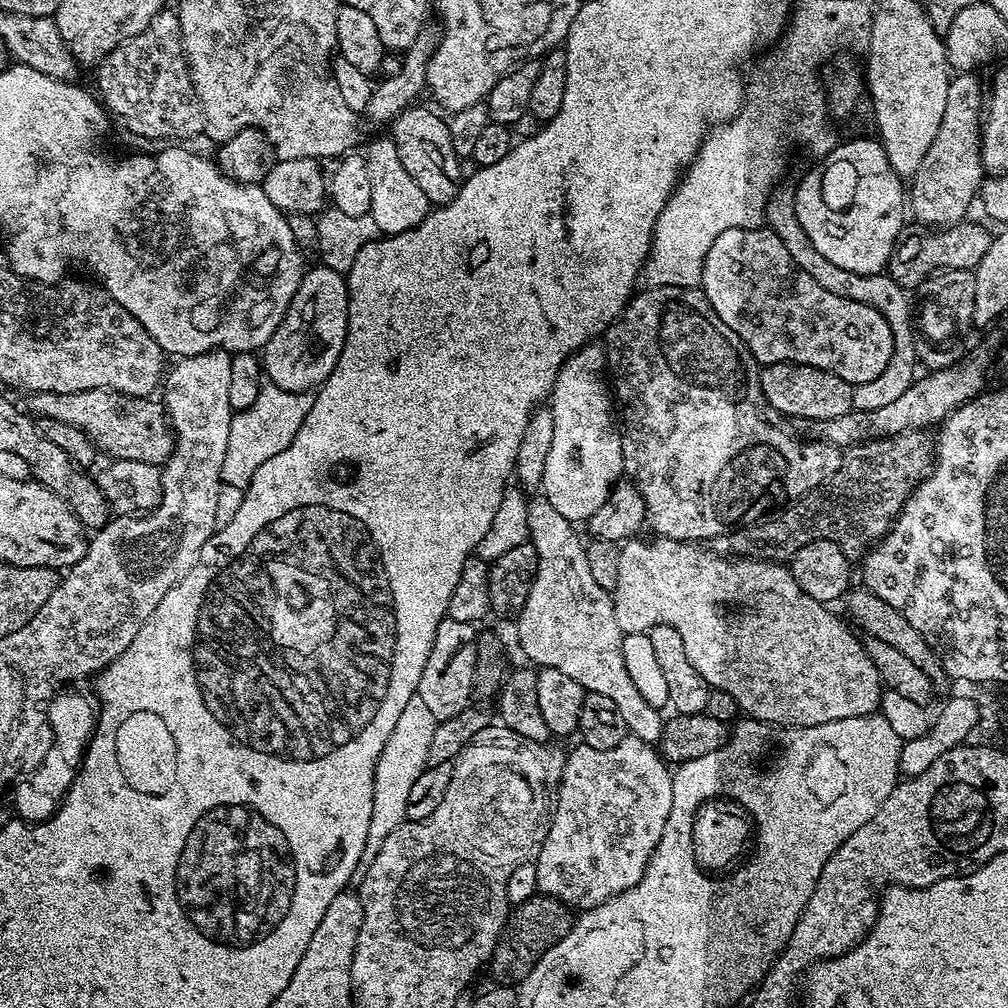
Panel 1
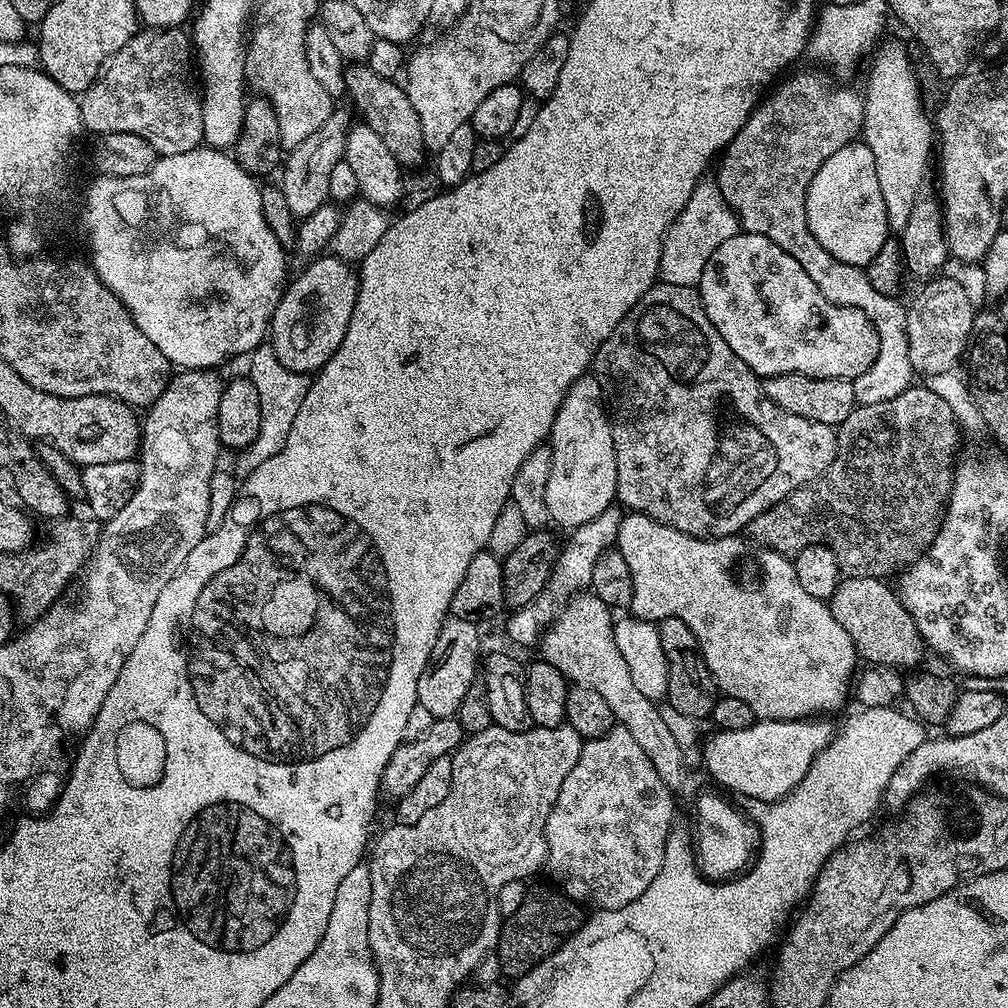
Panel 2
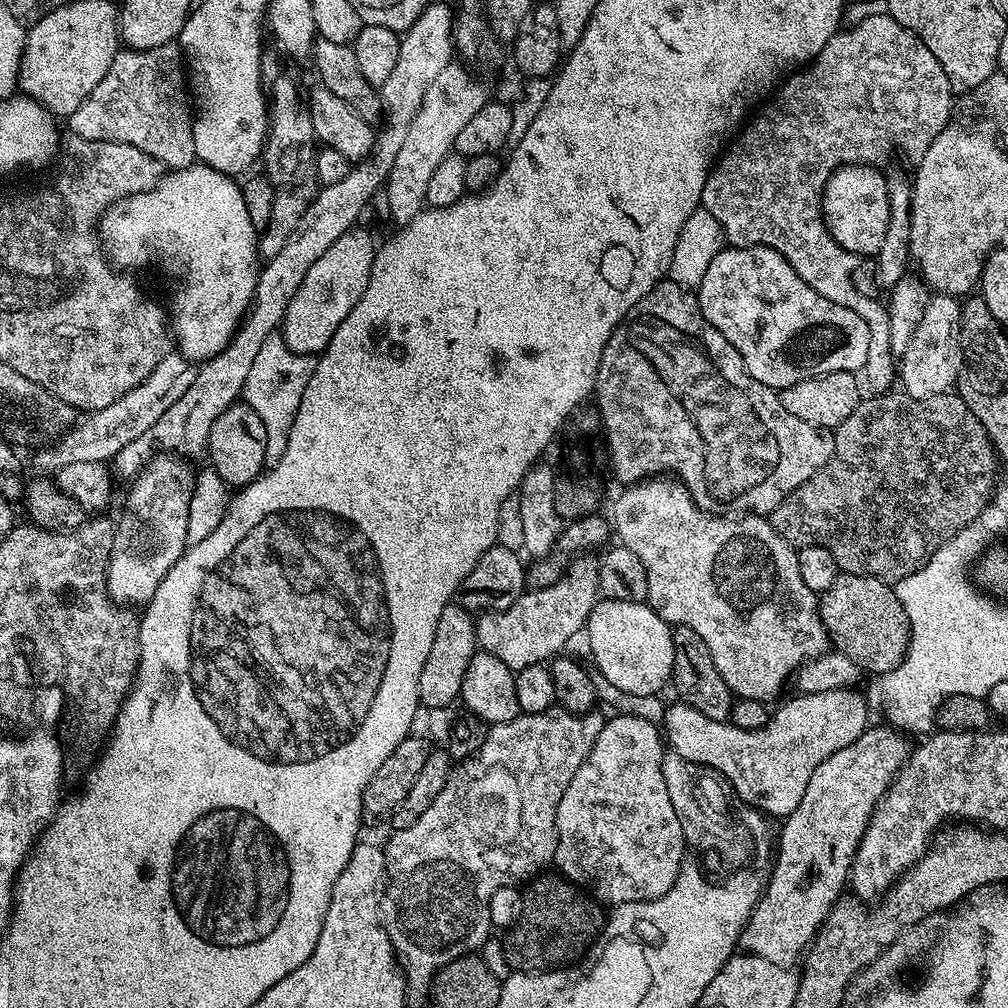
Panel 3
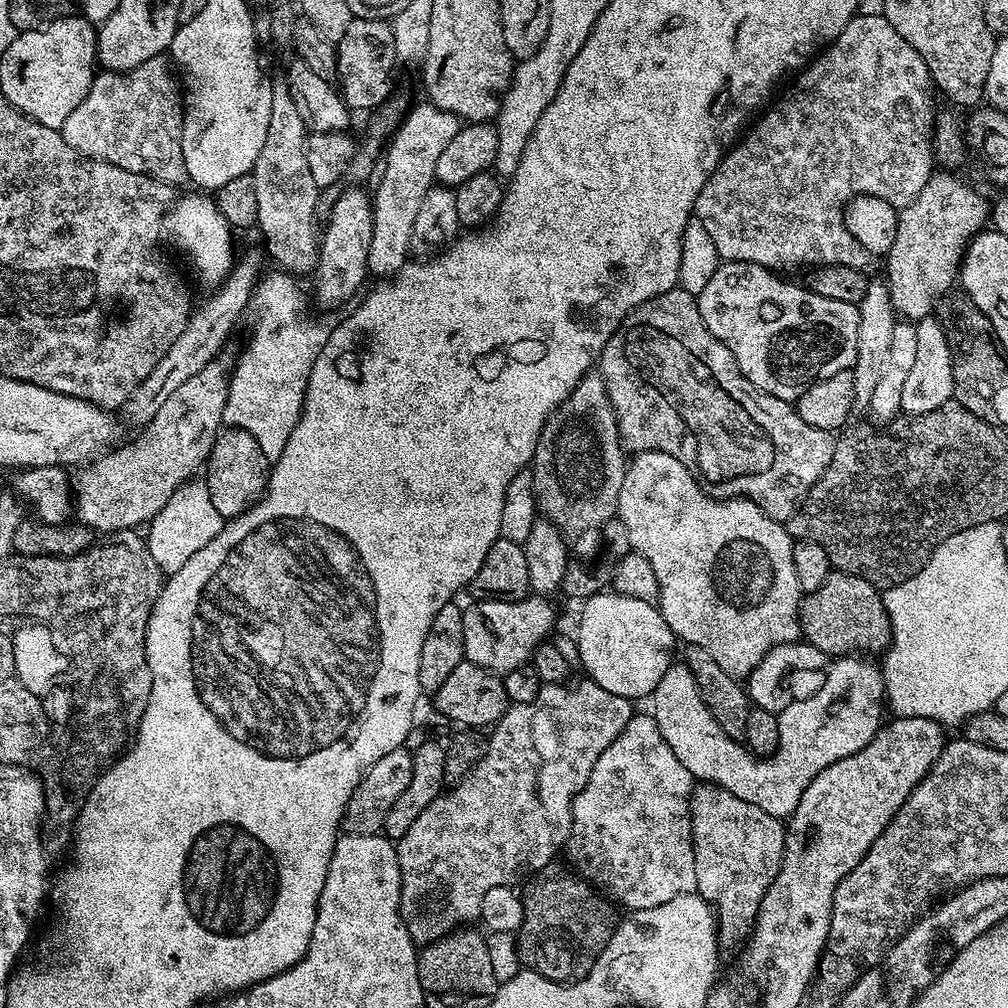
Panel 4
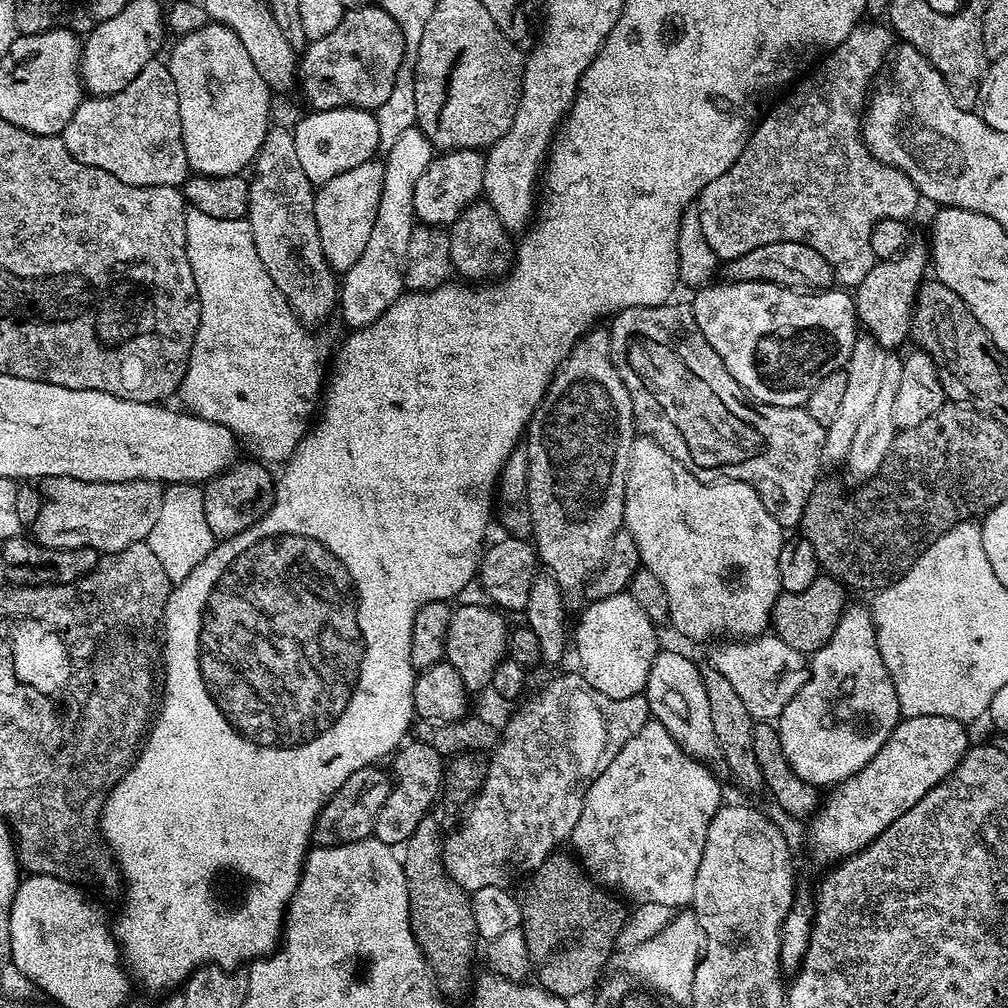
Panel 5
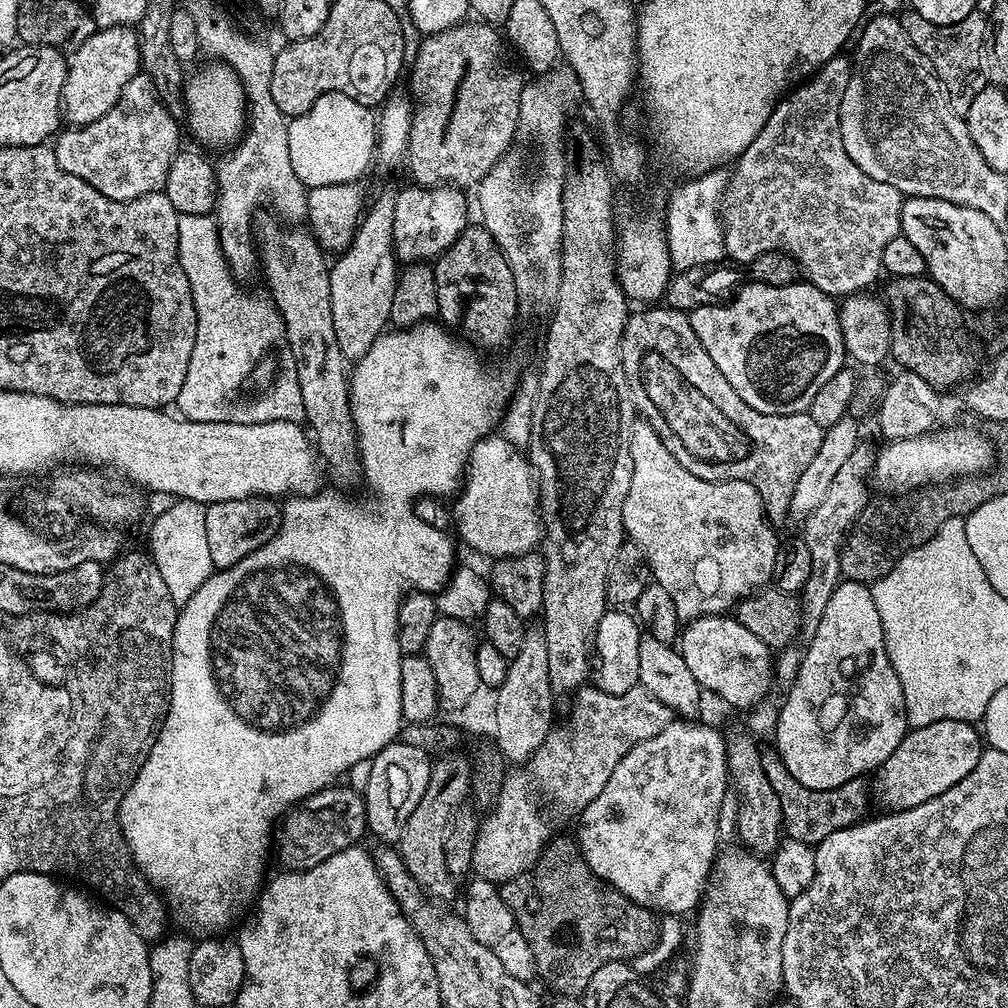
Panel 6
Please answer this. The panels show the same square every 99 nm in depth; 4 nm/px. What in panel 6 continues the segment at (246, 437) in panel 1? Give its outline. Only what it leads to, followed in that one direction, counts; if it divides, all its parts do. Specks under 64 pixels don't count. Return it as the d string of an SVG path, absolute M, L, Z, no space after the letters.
M186 214L178 218L178 258L182 262L182 270L186 270L186 282L190 282L190 294L194 298L194 310L196 311L196 337L194 338L194 351L190 353L190 366L186 366L186 382L182 382L182 390L178 390L178 398L174 405L175 411L179 413L183 419L193 420L194 422L214 422L215 420L233 420L236 424L261 424L262 422L294 422L300 424L304 420L301 387L298 384L295 367L281 367L275 373L274 379L263 389L261 396L256 396L253 400L232 400L236 396L236 391L243 386L247 380L257 371L258 365L269 355L267 353L275 346L276 343L285 339L284 320L279 314L279 310L275 307L272 300L267 295L251 296L248 292L243 292L241 285L238 283L232 271L228 268L226 258L222 254L222 246L220 245L220 228L216 224L215 215L209 214Z

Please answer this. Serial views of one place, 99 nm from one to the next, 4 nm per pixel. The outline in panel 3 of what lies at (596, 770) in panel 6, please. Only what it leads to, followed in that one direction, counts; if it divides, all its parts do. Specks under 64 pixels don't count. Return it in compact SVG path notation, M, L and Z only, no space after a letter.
M549 710L530 714L529 712L515 716L510 722L493 724L486 734L486 742L478 749L473 756L467 760L461 760L455 765L446 782L442 786L442 794L430 802L426 814L414 822L414 826L397 828L391 834L388 844L386 843L386 855L388 858L388 871L386 873L386 887L382 892L380 900L380 921L384 924L386 934L396 951L396 958L400 961L400 967L404 970L405 985L413 997L429 995L432 987L432 979L442 966L454 962L454 958L470 956L481 951L487 940L493 935L494 929L490 922L490 898L494 890L499 888L510 888L523 885L531 881L537 874L543 873L544 868L553 863L556 858L556 807L562 802L562 794L566 794L566 786L570 786L570 778L578 774L578 766L586 762L594 742L598 742L598 734L602 734L602 726L605 722L599 711L590 712L566 712L563 710Z

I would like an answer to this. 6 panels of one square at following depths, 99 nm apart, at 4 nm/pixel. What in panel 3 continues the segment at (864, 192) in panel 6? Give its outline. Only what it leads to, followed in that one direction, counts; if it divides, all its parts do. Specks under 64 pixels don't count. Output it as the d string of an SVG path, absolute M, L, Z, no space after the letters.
M885 14L883 16L866 18L865 21L859 21L836 32L834 38L830 38L830 42L826 42L826 46L822 46L822 50L815 60L811 61L803 70L789 75L775 89L771 99L751 117L751 120L753 119L752 125L750 125L750 120L747 127L727 145L723 155L713 163L706 178L706 186L702 190L700 202L703 211L709 212L720 223L720 230L724 234L725 241L731 247L749 248L755 244L761 244L767 248L772 248L778 254L782 254L782 258L786 258L786 262L790 262L790 266L794 266L798 278L802 278L802 282L806 282L806 286L810 286L815 292L822 294L826 298L830 298L830 302L854 310L854 314L858 314L858 318L862 318L862 322L866 322L866 326L870 330L870 354L866 354L866 362L862 369L862 384L872 394L883 394L889 391L898 380L898 360L897 357L892 355L892 347L890 346L888 309L877 297L858 294L858 290L854 290L854 266L860 264L861 257L854 255L853 252L846 250L842 246L838 246L838 242L834 242L834 238L824 221L824 187L828 179L835 174L836 169L842 168L846 164L884 166L882 164L891 158L892 151L896 147L901 148L912 159L912 162L918 162L924 157L926 150L930 150L930 142L934 142L934 138L938 138L940 131L947 126L948 119L952 117L953 107L954 89L950 78L946 78L946 70L942 70L942 62L938 62L938 58L934 58L934 54L930 54L930 50L921 40L913 32L907 32L893 16Z

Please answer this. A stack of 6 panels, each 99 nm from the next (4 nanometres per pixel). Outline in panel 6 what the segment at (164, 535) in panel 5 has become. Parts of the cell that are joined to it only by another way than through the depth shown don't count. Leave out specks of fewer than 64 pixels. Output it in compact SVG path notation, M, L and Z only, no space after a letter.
M177 499L172 504L155 518L150 528L148 550L158 566L158 572L165 579L170 596L178 606L182 606L209 579L214 569L206 539L205 505L182 499Z

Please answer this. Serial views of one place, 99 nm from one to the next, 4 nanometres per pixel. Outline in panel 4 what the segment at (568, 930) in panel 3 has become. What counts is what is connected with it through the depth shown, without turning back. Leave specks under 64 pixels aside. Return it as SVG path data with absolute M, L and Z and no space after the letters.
M548 864L533 873L523 885L524 917L516 946L520 963L525 969L542 974L551 981L567 983L580 980L593 968L598 954L605 949L620 920L616 916L617 907L603 893L592 888L587 880L569 867L564 868L559 864Z

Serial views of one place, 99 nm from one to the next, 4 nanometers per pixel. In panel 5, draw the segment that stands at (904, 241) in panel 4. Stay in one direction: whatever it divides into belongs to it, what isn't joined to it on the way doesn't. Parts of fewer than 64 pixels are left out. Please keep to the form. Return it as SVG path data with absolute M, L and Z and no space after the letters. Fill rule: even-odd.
M916 242L891 260L873 263L867 269L868 273L860 280L860 285L854 291L856 301L856 319L862 325L867 335L873 336L880 347L896 350L896 347L910 336L912 327L912 308L916 305L916 291L926 279L930 268L930 252ZM873 267L873 268L872 268ZM872 268L872 269L871 269Z

